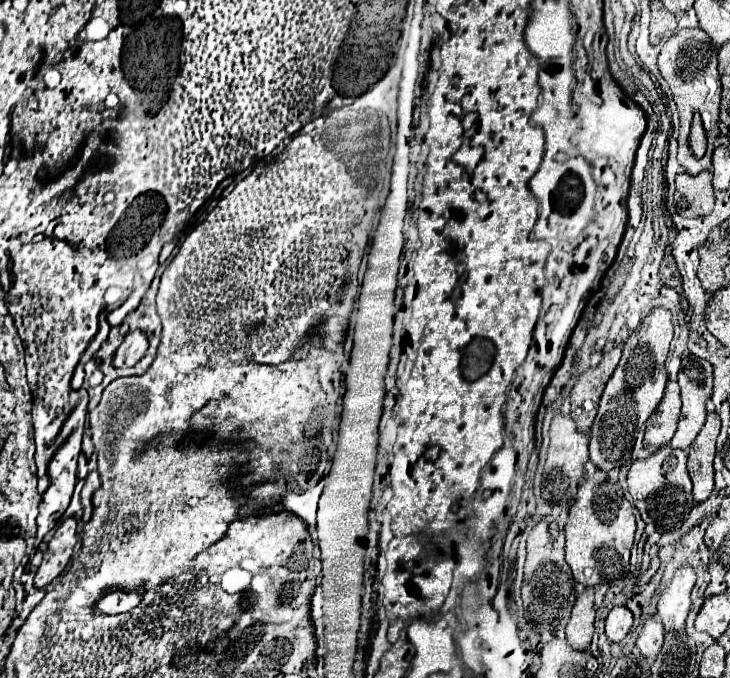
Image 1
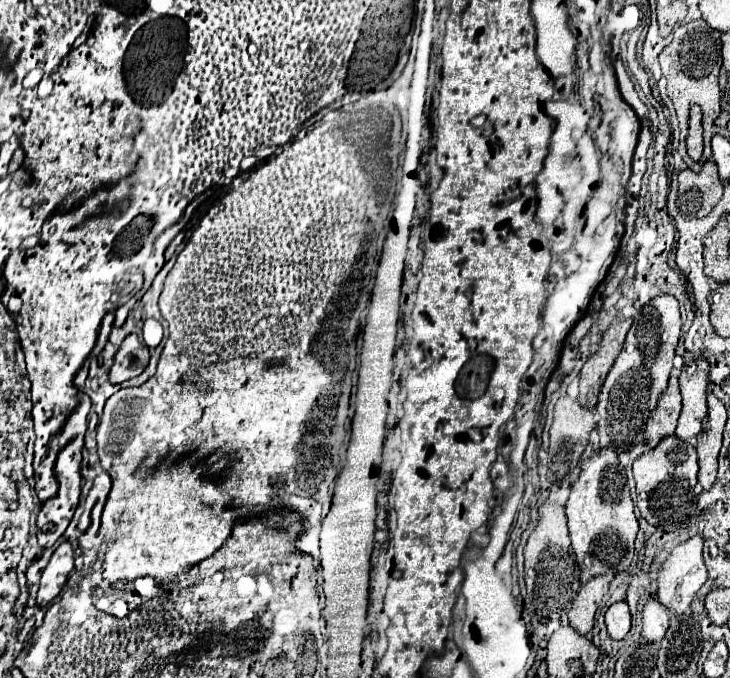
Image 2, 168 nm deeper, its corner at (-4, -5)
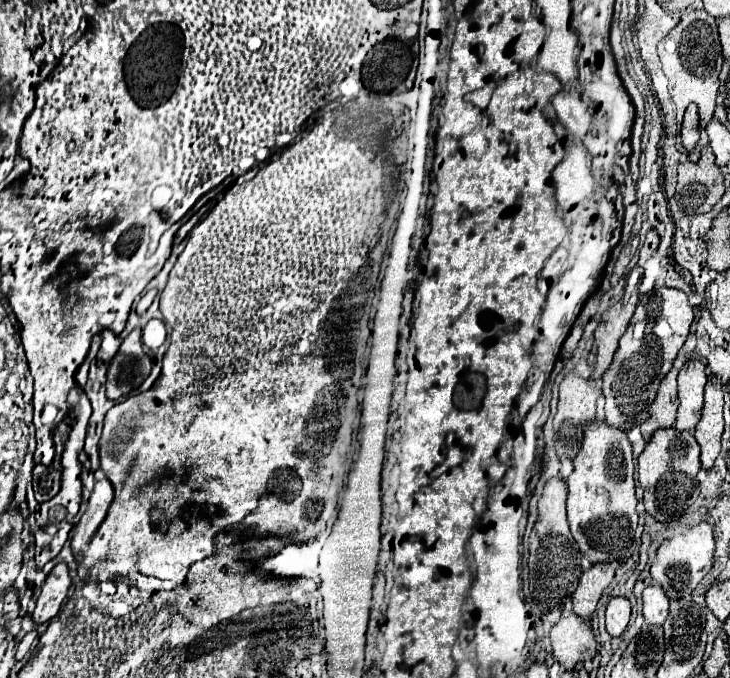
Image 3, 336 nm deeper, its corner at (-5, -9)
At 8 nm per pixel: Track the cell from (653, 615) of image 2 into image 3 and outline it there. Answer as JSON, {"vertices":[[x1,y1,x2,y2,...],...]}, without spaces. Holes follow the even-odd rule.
{"vertices":[[658,584,648,586,642,592,644,600,644,620,652,626,662,626,668,616,668,598,662,594,662,588]]}

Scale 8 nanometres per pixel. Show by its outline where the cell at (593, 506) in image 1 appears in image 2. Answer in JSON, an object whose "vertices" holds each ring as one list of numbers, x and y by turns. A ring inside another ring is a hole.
{"vertices":[[605,448,605,450,591,454,589,458,581,460,579,468,581,468,579,478,571,486,571,496,565,506,567,508,567,526,569,526,569,534,571,534,571,544,573,544,573,550,577,556,577,564,589,576,603,574,603,576,613,578,619,570,629,570,629,566,633,562,633,542,639,532,639,522,633,514,633,500,629,494,627,476,625,476,625,470,621,470,621,466,619,466,619,458,613,448]]}

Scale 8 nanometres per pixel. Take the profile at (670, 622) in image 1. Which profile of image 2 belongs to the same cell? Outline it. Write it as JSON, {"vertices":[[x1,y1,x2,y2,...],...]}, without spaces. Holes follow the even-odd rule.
{"vertices":[[697,534,697,536,689,538,689,540,673,546,673,550,667,556,667,560,659,568,659,574,657,574,657,588,659,588,657,590,657,598,675,616,689,614,689,604,691,604,693,596,697,594,697,590,707,580,707,568,705,568,705,562,703,562,703,556,701,554,703,554,703,536]]}

